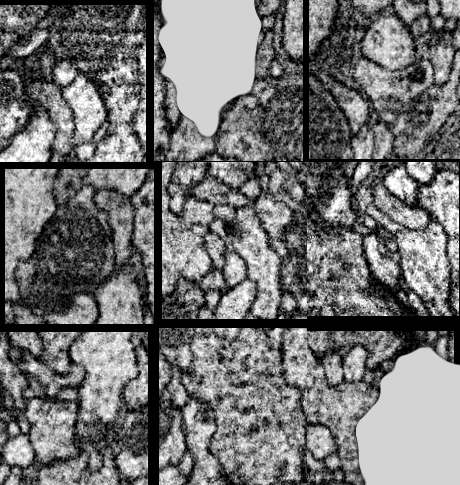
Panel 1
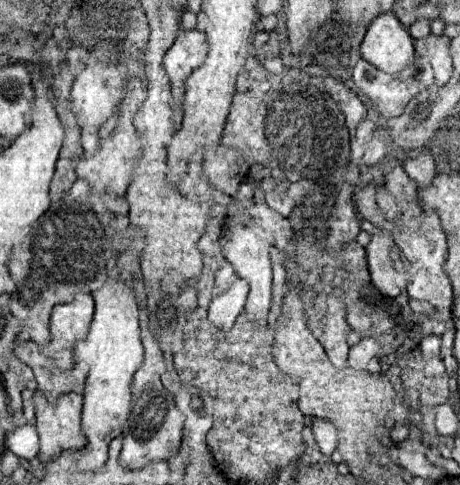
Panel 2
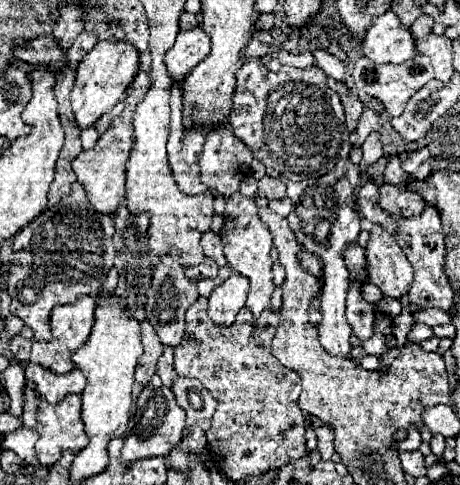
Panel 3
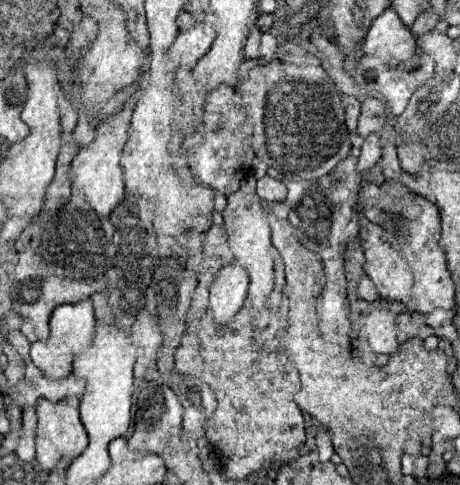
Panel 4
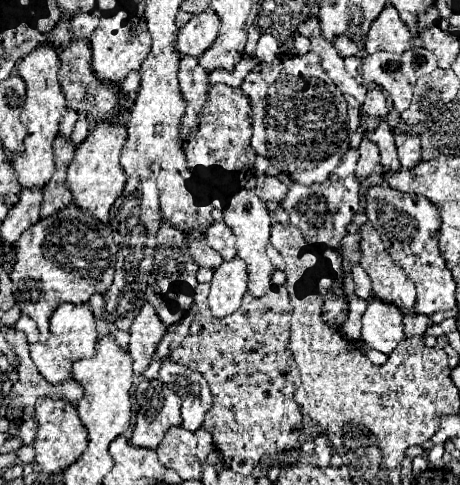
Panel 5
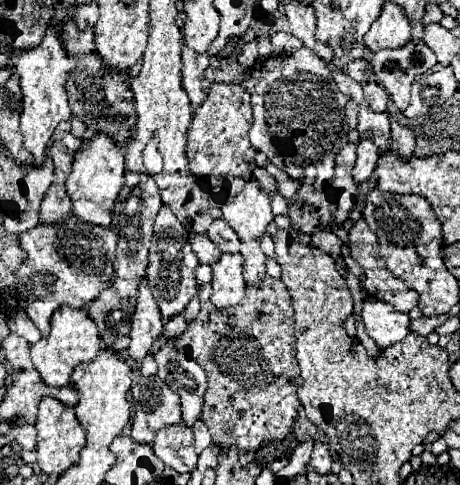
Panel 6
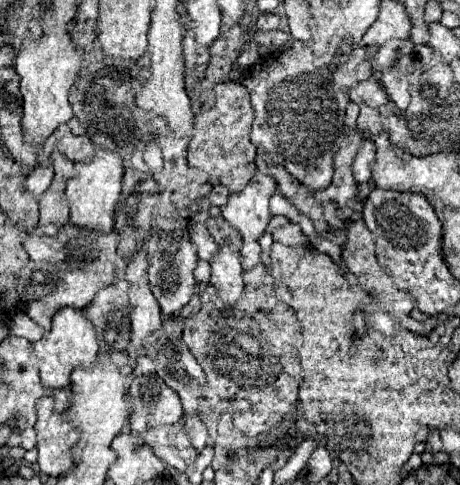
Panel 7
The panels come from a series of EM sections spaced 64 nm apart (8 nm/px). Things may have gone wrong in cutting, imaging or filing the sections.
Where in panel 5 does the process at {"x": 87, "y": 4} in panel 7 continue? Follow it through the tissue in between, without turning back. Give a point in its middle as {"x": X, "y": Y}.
{"x": 84, "y": 25}

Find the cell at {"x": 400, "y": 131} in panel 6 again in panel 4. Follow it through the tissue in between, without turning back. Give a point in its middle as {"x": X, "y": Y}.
{"x": 412, "y": 158}

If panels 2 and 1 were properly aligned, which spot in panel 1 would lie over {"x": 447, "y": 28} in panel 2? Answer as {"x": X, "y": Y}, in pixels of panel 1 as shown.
{"x": 448, "y": 25}

